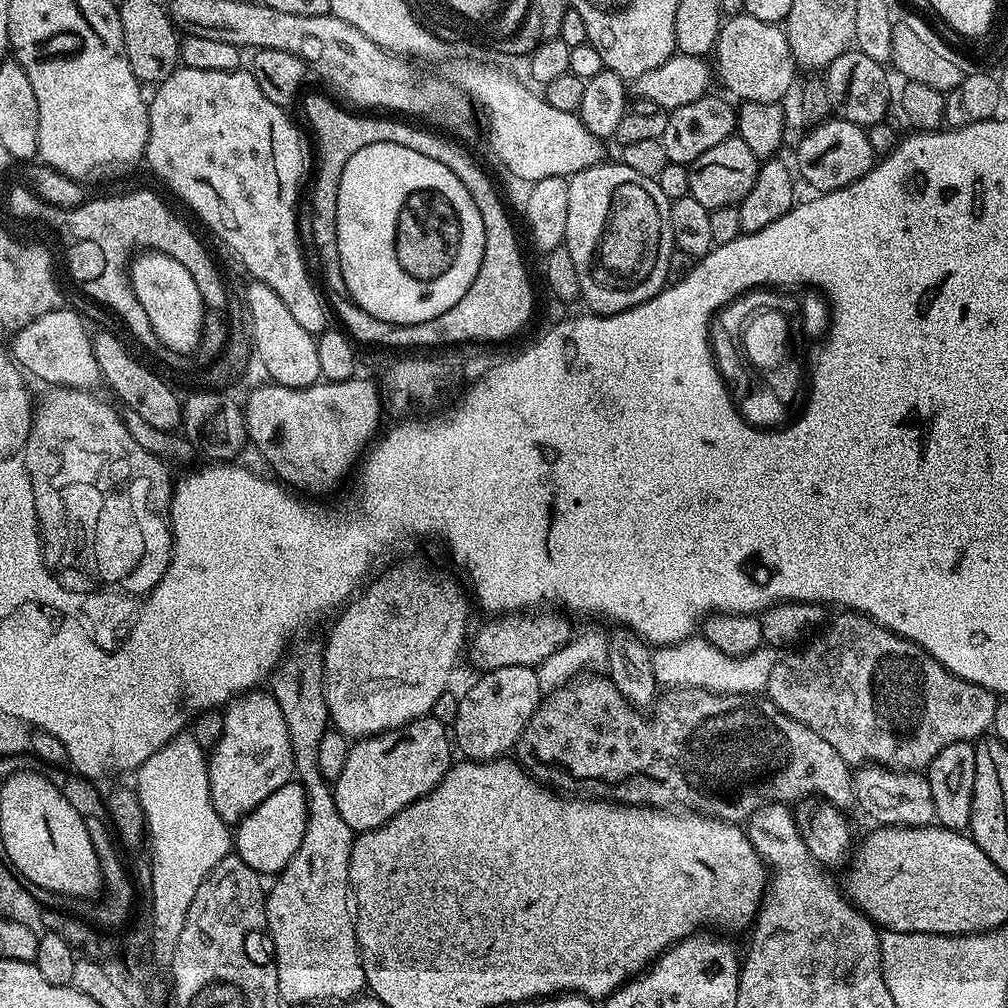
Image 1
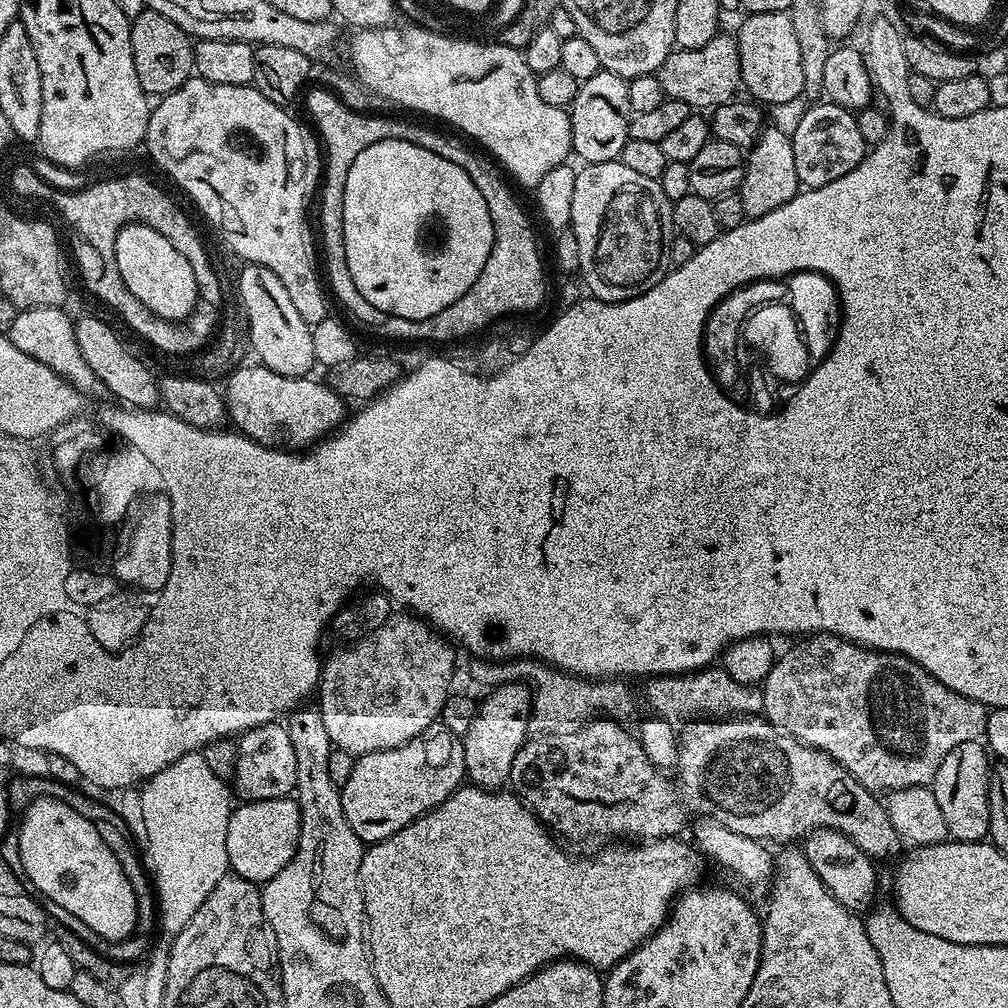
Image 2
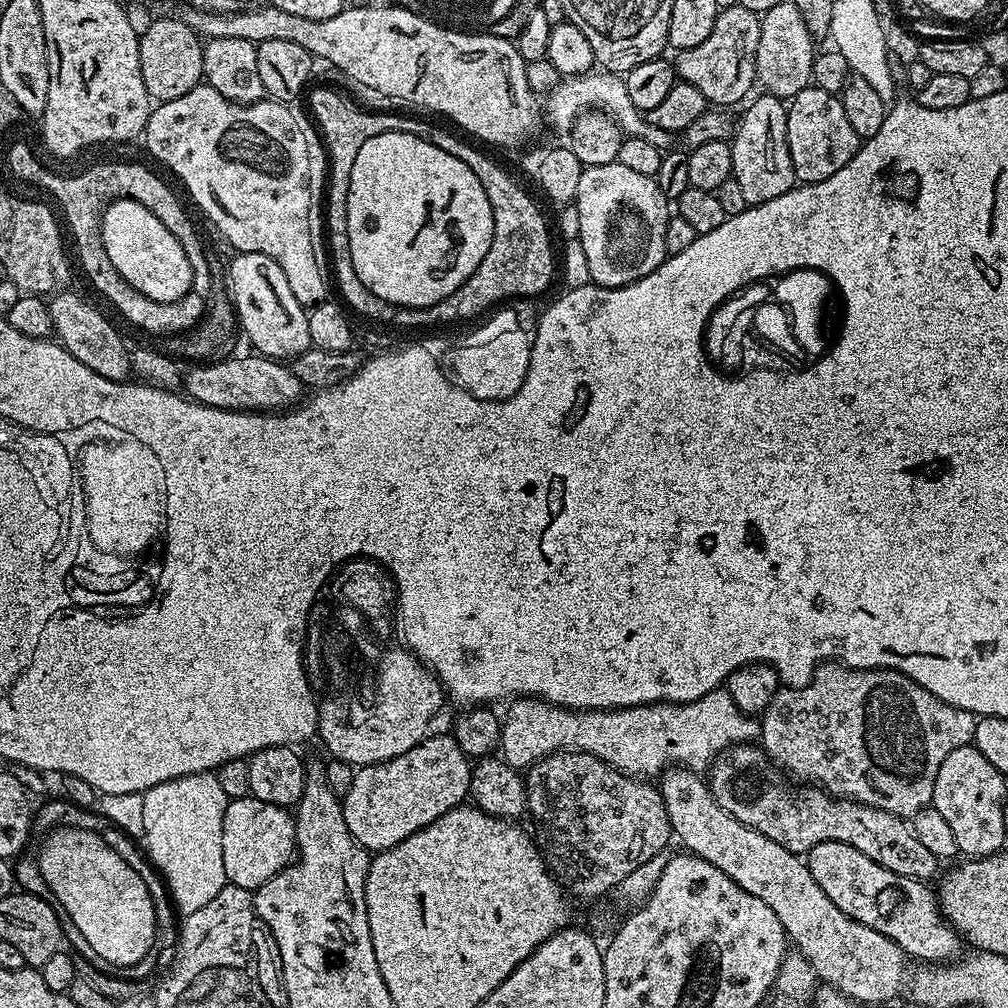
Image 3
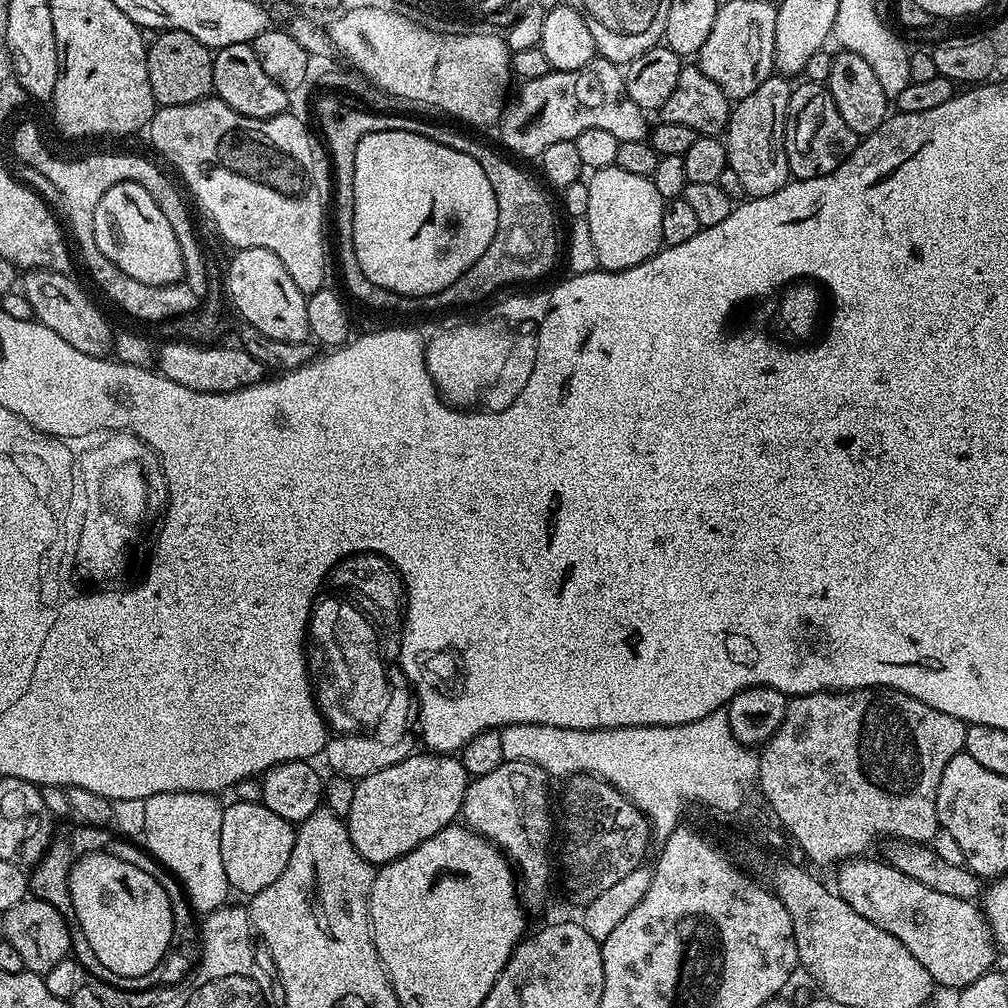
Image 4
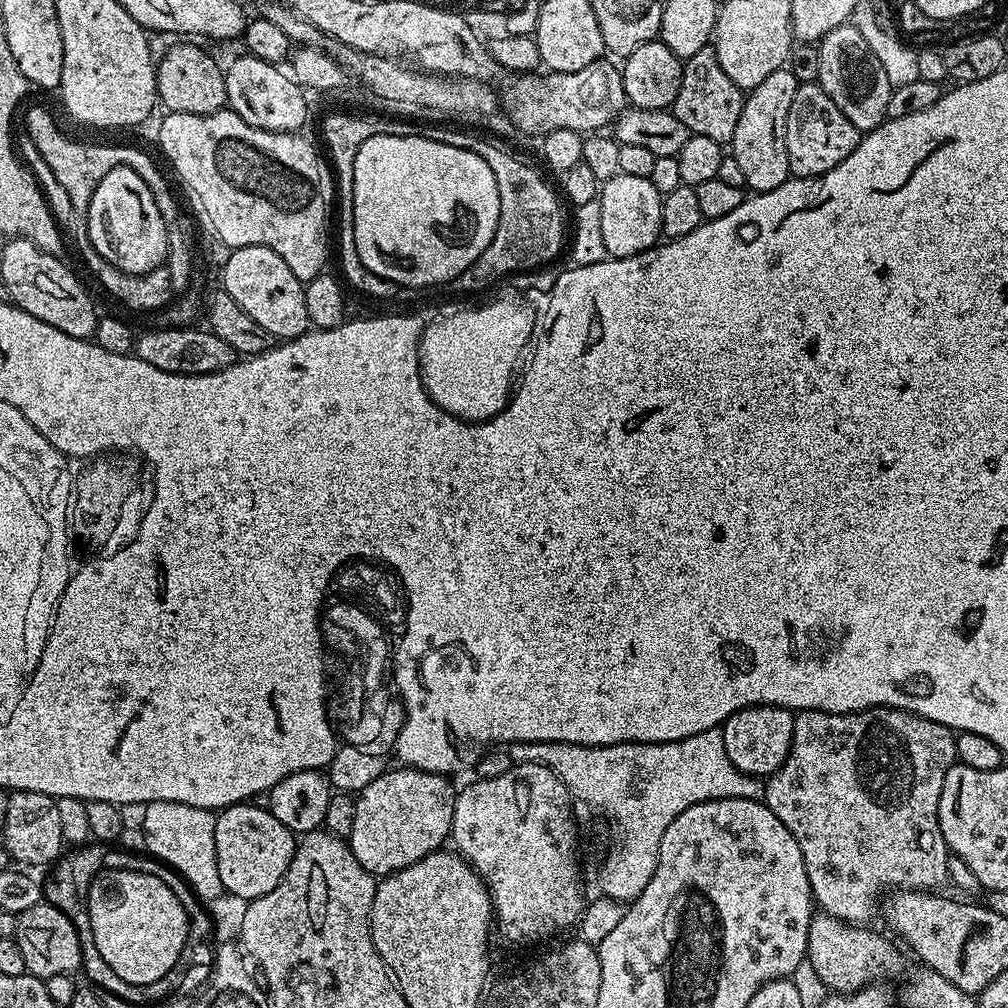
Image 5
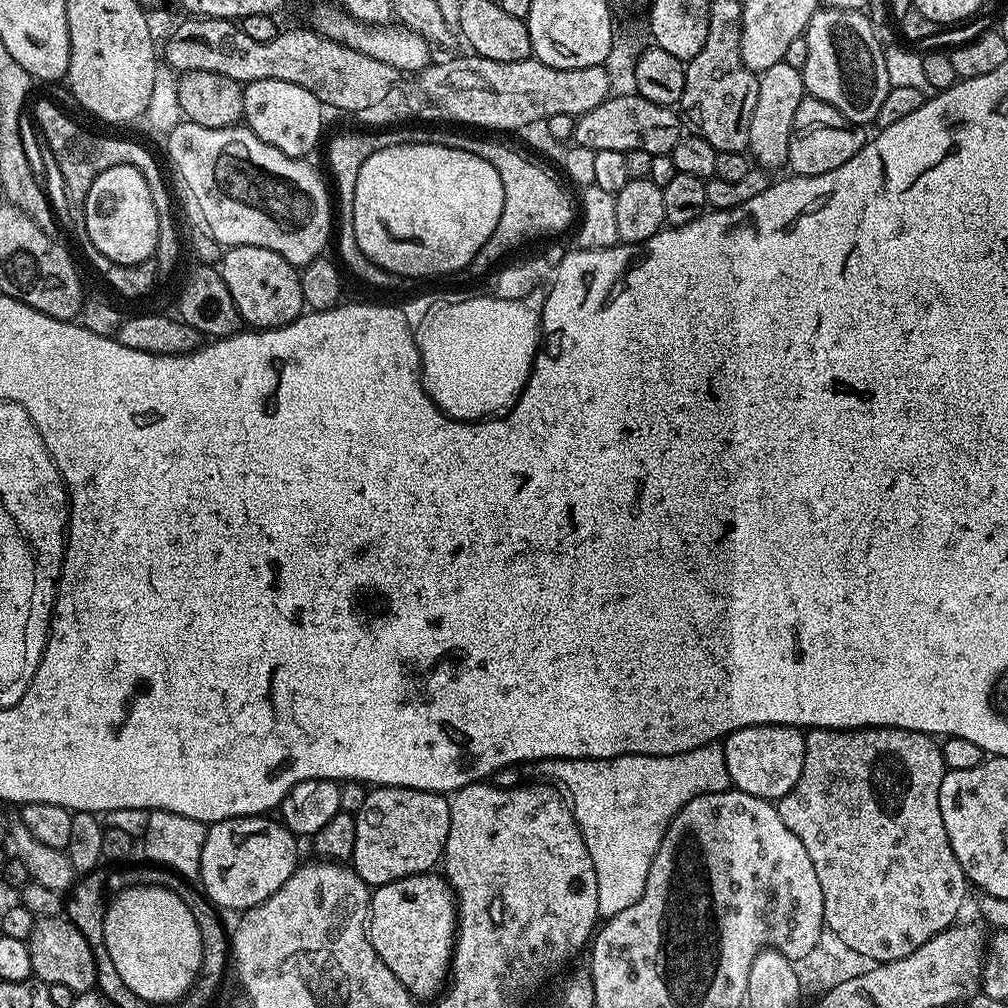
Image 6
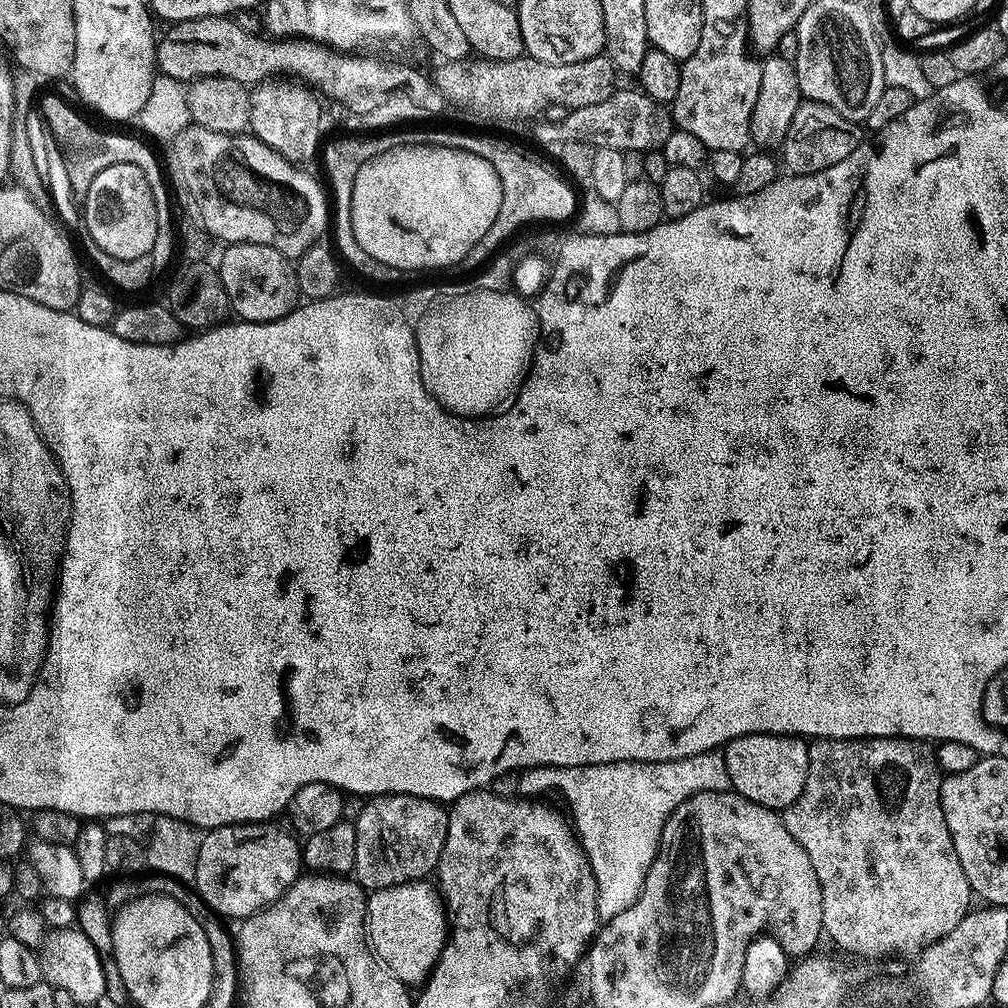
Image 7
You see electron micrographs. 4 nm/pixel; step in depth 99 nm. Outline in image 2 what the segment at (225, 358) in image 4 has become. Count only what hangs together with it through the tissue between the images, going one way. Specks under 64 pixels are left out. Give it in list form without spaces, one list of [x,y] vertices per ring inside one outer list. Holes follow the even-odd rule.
[[[259,362],[250,364],[237,368],[222,388],[224,403],[228,405],[228,420],[236,423],[233,424],[235,431],[267,448],[304,450],[344,423],[345,397],[327,383],[320,381],[319,384],[308,376],[283,376]]]

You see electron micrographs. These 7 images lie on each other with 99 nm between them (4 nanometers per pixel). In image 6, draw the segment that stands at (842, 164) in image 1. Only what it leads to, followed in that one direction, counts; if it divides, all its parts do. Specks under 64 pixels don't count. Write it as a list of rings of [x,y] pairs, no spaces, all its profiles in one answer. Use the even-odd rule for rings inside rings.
[[[805,98],[801,100],[794,114],[790,130],[790,150],[787,167],[798,176],[817,176],[838,170],[842,162],[850,162],[858,150],[866,143],[865,129],[859,124],[850,122],[834,106],[821,100]]]

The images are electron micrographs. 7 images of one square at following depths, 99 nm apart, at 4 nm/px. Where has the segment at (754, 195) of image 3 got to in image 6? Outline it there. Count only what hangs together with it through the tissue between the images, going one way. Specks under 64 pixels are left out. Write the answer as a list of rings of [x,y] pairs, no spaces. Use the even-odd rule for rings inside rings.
[[[781,62],[759,73],[758,102],[754,102],[754,114],[750,114],[746,149],[747,155],[759,167],[773,170],[772,168],[780,167],[783,169],[787,165],[794,114],[805,96],[803,71]]]

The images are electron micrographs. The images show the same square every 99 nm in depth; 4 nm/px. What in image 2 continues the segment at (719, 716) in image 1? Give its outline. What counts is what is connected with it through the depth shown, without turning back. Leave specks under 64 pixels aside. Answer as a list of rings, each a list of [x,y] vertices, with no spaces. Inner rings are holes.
[[[763,715],[696,718],[685,723],[684,736],[682,732],[678,740],[680,792],[667,780],[669,777],[663,771],[651,764],[639,739],[624,727],[619,720],[593,718],[572,730],[577,732],[564,730],[559,734],[533,735],[525,740],[518,754],[514,754],[514,766],[510,766],[511,791],[527,804],[545,828],[568,840],[588,840],[591,836],[612,836],[608,838],[619,838],[624,842],[676,838],[688,820],[689,808],[697,812],[697,817],[711,817],[736,834],[761,842],[773,840],[776,846],[803,841],[816,828],[832,828],[850,838],[850,842],[854,842],[854,846],[873,861],[881,862],[887,856],[896,858],[901,855],[900,835],[894,826],[890,826],[890,818],[877,793],[859,784],[837,760],[822,750],[795,740]]]

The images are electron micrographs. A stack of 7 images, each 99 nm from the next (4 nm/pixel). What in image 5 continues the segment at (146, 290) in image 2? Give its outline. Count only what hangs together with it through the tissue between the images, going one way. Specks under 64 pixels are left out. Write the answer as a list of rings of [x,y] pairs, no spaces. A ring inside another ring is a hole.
[[[116,168],[98,182],[94,194],[90,198],[90,206],[86,213],[86,227],[90,242],[94,249],[106,262],[110,262],[118,270],[128,271],[130,274],[146,274],[161,267],[168,258],[168,242],[166,222],[162,220],[154,197],[147,189],[146,182],[142,182],[138,174],[130,168]]]

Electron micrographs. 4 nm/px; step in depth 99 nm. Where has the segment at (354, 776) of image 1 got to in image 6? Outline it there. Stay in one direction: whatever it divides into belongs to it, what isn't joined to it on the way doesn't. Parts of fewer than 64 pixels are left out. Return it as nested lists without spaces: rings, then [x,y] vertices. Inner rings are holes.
[[[376,786],[369,791],[362,802],[356,817],[356,837],[354,838],[354,854],[351,867],[369,886],[389,884],[407,876],[419,876],[433,871],[432,868],[441,863],[446,846],[446,838],[450,834],[449,797],[438,792],[414,790],[413,788],[390,788]]]

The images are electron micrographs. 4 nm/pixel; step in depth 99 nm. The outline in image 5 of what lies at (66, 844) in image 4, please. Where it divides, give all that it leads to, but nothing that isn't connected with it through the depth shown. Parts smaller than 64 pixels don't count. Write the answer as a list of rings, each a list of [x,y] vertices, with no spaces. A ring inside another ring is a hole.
[[[80,848],[77,852],[70,853],[69,856],[61,855],[47,869],[48,877],[43,877],[42,896],[47,903],[62,910],[62,914],[66,914],[66,918],[70,918],[70,922],[78,934],[78,942],[82,950],[83,975],[97,976],[98,979],[105,980],[108,983],[106,985],[110,986],[110,991],[120,998],[125,995],[126,986],[122,982],[122,978],[118,978],[114,974],[114,970],[110,970],[110,966],[106,966],[106,962],[102,962],[102,954],[98,954],[98,950],[94,946],[94,938],[88,921],[88,882],[90,874],[95,873],[101,867],[99,856],[100,852],[96,848]]]

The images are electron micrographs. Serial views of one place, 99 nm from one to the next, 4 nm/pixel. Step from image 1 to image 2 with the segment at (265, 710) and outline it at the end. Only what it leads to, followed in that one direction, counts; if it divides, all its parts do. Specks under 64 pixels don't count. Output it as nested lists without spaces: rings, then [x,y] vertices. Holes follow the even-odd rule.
[[[273,722],[252,728],[239,737],[238,743],[234,792],[241,801],[273,800],[293,795],[296,786],[294,746],[290,746],[290,734],[283,723]]]

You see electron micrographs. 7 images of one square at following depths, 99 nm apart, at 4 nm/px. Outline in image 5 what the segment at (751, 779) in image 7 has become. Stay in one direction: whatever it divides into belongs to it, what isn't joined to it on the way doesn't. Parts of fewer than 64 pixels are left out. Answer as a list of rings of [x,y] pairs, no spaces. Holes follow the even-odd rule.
[[[755,704],[730,714],[730,718],[726,718],[722,725],[726,758],[730,758],[736,769],[748,776],[757,778],[773,776],[790,754],[795,721],[792,709],[769,704]]]

